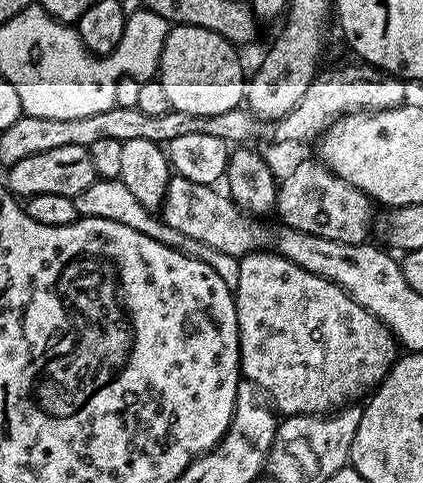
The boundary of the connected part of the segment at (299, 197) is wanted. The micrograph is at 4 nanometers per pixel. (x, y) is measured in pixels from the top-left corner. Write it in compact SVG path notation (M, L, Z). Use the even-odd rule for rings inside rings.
M319 160L300 162L285 178L279 179L276 188L275 217L290 228L338 240L342 244L367 242L374 226L374 203L361 190L346 184Z

